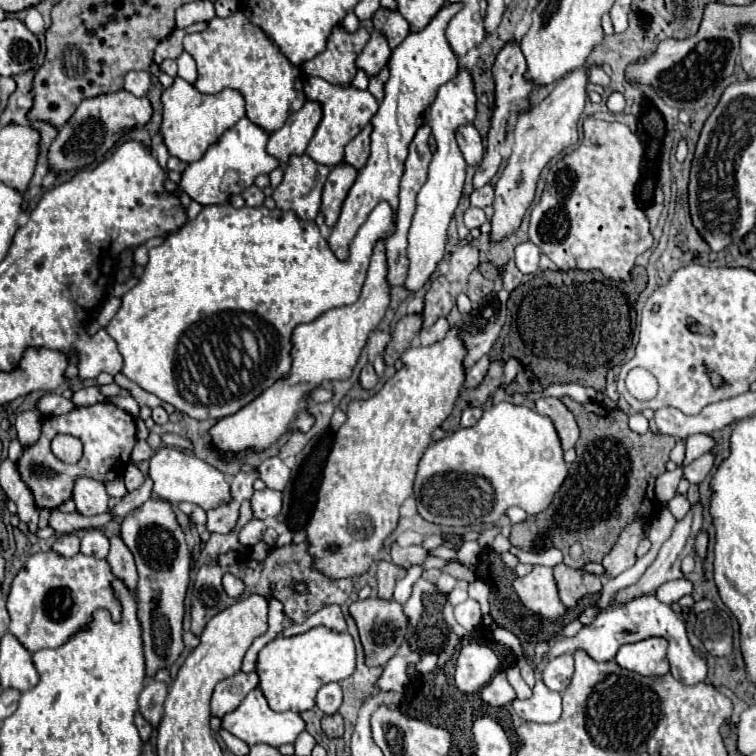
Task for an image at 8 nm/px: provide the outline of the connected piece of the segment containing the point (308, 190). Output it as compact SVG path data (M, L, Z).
M309 155L291 157L285 167L285 177L273 193L277 207L295 211L303 221L313 221L319 213L321 191L329 171L327 165L315 163Z

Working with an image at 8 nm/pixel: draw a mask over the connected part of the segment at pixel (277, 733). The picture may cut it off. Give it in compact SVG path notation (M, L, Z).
M253 689L243 701L241 705L223 715L221 717L221 727L225 731L229 731L231 735L235 735L237 739L245 741L247 745L255 745L255 743L267 743L271 747L281 747L283 743L293 743L295 737L305 729L305 723L303 719L299 717L299 713L293 713L293 711L285 711L285 713L277 713L273 709L269 709L263 693L259 689Z

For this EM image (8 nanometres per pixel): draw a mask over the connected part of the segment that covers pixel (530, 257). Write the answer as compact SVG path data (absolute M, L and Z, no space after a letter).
M525 241L525 243L519 243L515 247L515 263L517 263L517 269L521 273L537 273L539 269L539 247L533 245L531 241Z

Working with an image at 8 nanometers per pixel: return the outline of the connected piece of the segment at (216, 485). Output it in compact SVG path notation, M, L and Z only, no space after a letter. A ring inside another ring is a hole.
M161 447L159 451L155 451L153 457L149 459L147 477L153 481L153 495L167 499L169 503L187 501L187 503L199 505L201 509L207 511L207 509L219 507L221 503L229 501L229 483L227 483L225 475L219 469L197 459L195 455L183 453L179 449Z

